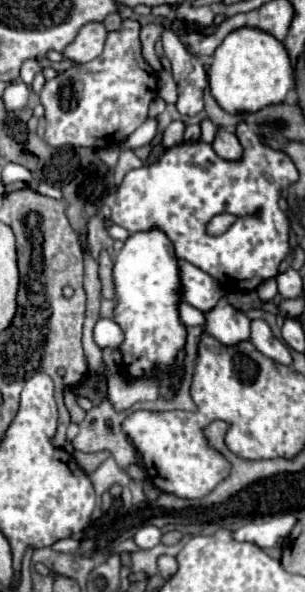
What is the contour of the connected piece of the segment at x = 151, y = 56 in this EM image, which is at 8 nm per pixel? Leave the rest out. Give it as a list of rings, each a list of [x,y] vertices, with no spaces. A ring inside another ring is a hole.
[[[151,22],[147,26],[141,28],[141,42],[143,42],[143,56],[147,58],[147,62],[151,64],[151,68],[155,72],[160,73],[163,70],[162,63],[159,62],[157,54],[155,54],[155,40],[161,38],[161,34],[165,32],[165,26],[163,24],[157,24],[157,22]]]

